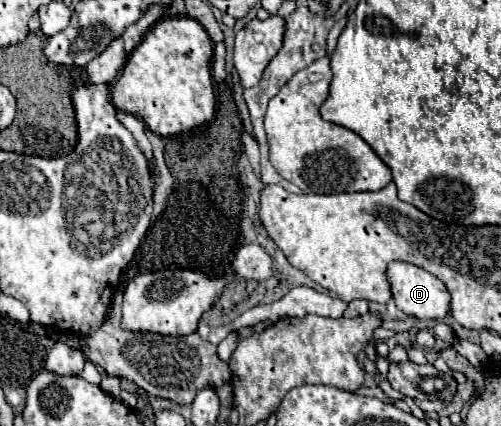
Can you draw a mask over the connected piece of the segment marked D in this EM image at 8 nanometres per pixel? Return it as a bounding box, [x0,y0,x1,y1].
[387,261,449,321]

